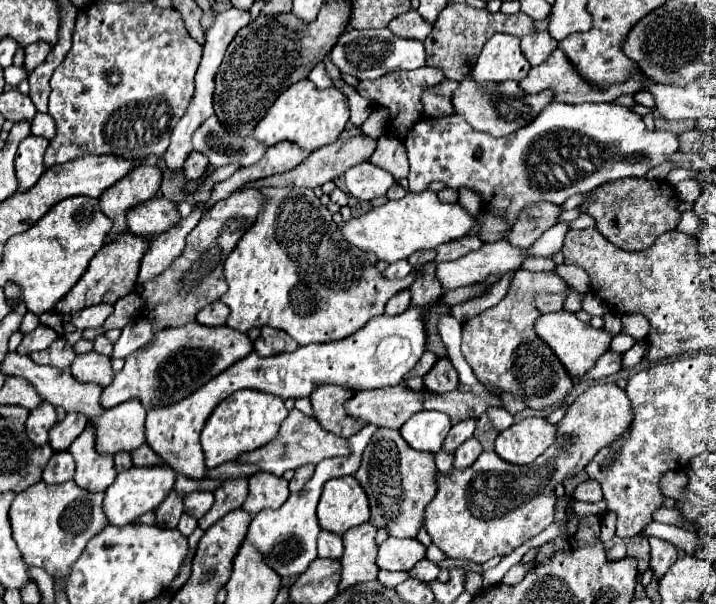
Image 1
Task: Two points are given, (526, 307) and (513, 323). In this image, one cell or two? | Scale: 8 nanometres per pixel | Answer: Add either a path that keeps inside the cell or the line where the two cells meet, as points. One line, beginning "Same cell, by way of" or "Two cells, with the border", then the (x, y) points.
Same cell, by way of (521, 316)

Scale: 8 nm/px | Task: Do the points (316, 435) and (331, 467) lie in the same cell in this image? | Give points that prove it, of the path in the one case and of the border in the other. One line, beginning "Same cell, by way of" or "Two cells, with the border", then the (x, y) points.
Two cells, with the border (315, 467), (320, 462), (323, 462), (328, 458), (351, 456), (351, 448), (348, 439)

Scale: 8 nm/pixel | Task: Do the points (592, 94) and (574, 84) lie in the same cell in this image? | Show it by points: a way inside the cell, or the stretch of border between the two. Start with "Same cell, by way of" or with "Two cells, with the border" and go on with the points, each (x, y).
Same cell, by way of (580, 93)

